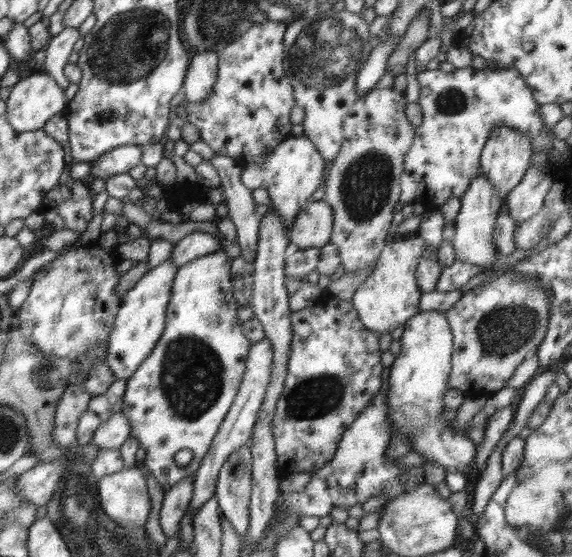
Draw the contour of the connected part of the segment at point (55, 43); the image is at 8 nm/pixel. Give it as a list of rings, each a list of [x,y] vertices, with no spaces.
[[[64,27],[49,40],[45,48],[45,60],[41,67],[38,67],[41,71],[51,74],[53,80],[64,90],[71,86],[71,82],[65,77],[63,68],[68,64],[73,45],[79,41],[80,37],[79,28]]]

